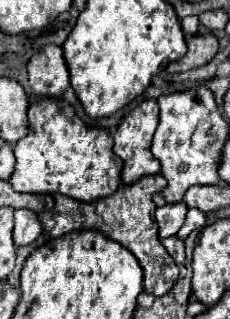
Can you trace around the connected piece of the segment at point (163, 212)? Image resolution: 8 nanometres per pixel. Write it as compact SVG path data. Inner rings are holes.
M176 202L176 204L164 204L160 208L156 208L156 222L158 222L158 234L160 238L168 238L174 236L180 226L184 224L188 206L184 202Z

